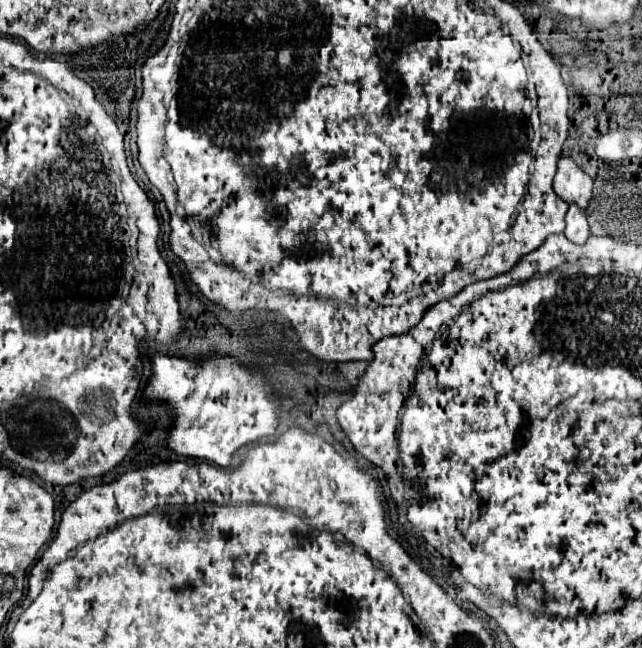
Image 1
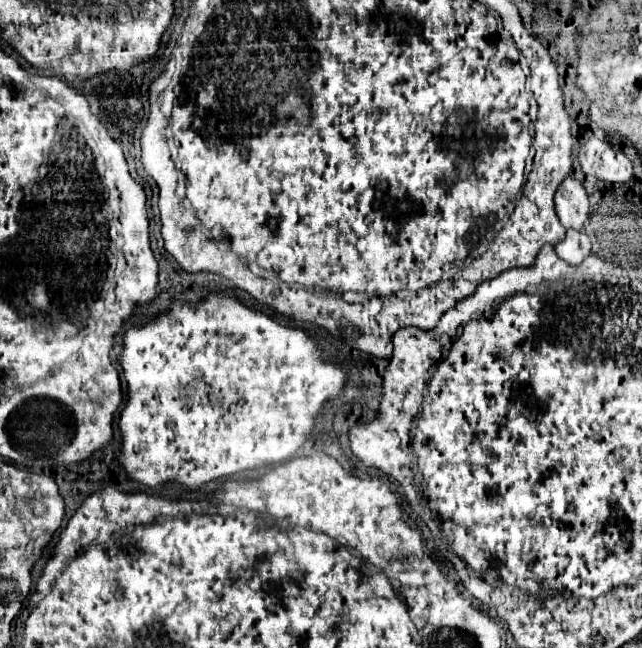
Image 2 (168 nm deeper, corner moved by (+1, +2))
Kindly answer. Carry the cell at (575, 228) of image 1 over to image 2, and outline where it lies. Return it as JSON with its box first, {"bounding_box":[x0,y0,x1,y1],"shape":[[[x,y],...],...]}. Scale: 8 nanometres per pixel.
{"bounding_box":[555,231,591,265],"shape":[[[567,231],[565,239],[555,247],[555,253],[569,265],[581,265],[585,255],[589,255],[589,251],[591,251],[591,241],[585,233],[579,231]]]}

